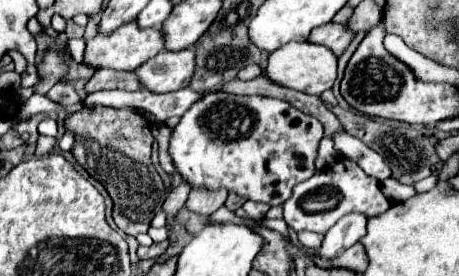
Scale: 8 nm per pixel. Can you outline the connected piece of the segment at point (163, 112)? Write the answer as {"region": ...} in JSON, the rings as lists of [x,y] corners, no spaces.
{"region":[[[182,88],[176,92],[166,92],[166,94],[156,94],[148,90],[138,90],[138,92],[126,92],[126,90],[102,90],[90,94],[84,104],[106,104],[106,106],[136,106],[138,110],[146,110],[156,116],[156,122],[164,126],[164,122],[170,116],[182,116],[194,102],[198,102],[204,94],[192,90],[192,88]]]}

